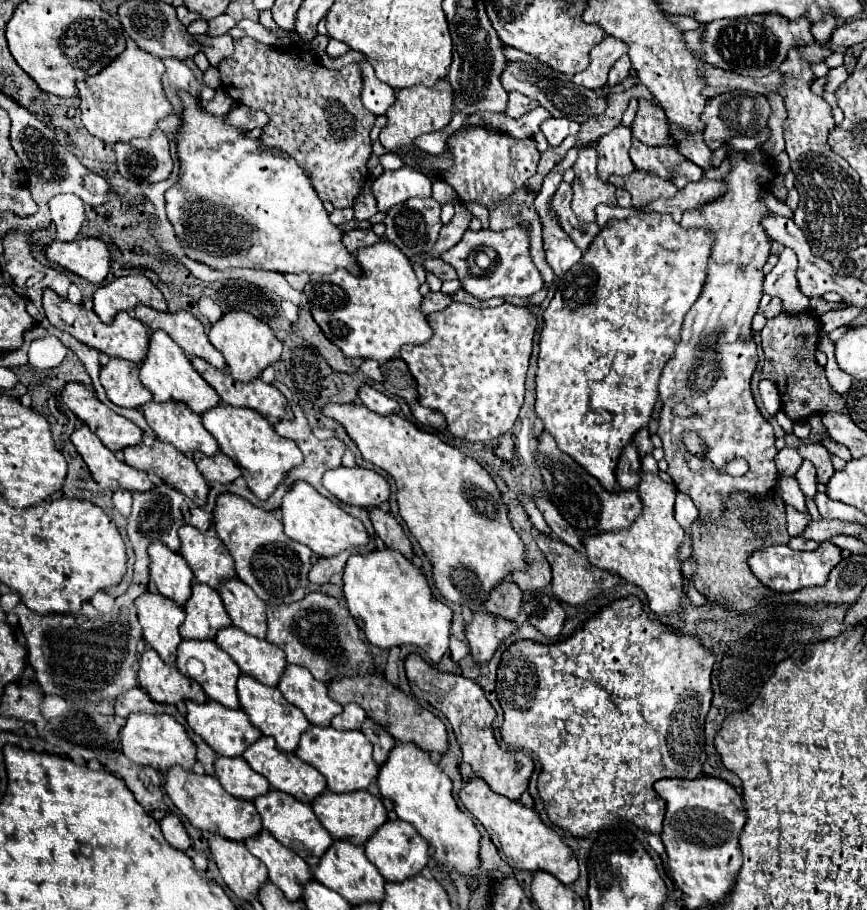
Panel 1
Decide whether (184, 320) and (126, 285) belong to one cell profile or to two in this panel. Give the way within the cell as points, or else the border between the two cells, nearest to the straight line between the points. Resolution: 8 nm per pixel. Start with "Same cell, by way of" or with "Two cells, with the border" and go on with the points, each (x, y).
Two cells, with the border (134, 307), (137, 304), (141, 303), (145, 304), (145, 306), (156, 308), (160, 311), (168, 311)

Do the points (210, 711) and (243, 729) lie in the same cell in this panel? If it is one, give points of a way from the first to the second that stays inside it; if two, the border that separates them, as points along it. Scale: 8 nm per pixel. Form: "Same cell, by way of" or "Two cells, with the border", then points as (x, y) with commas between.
Same cell, by way of (213, 710)

